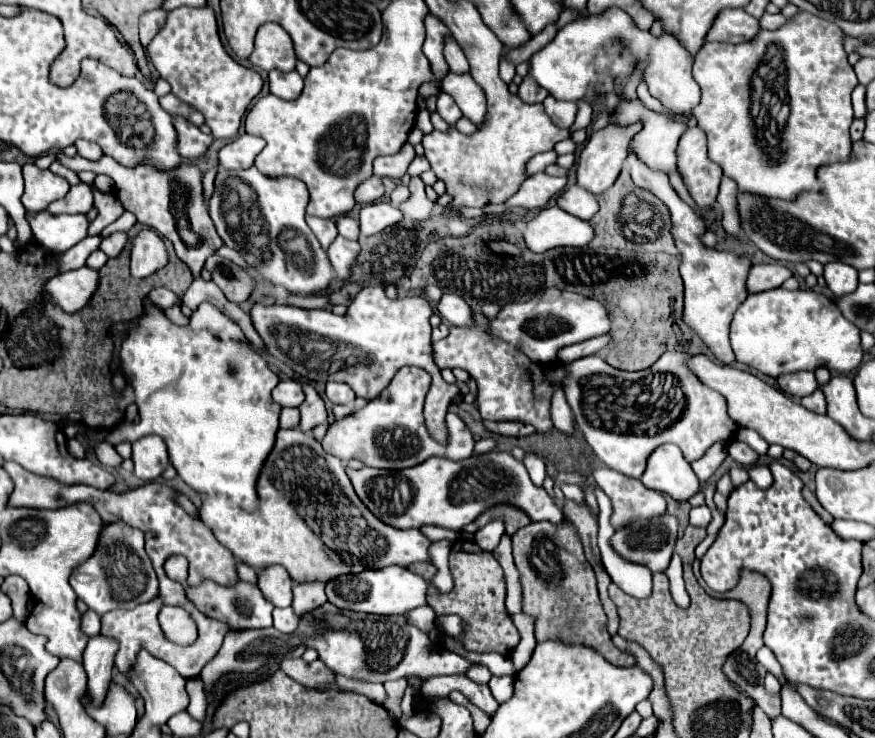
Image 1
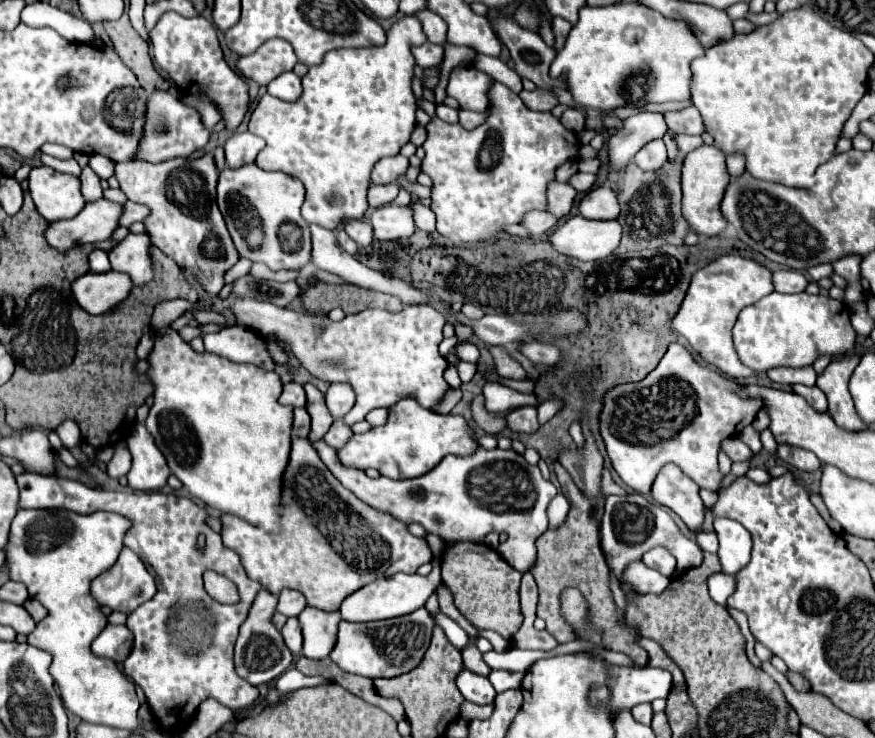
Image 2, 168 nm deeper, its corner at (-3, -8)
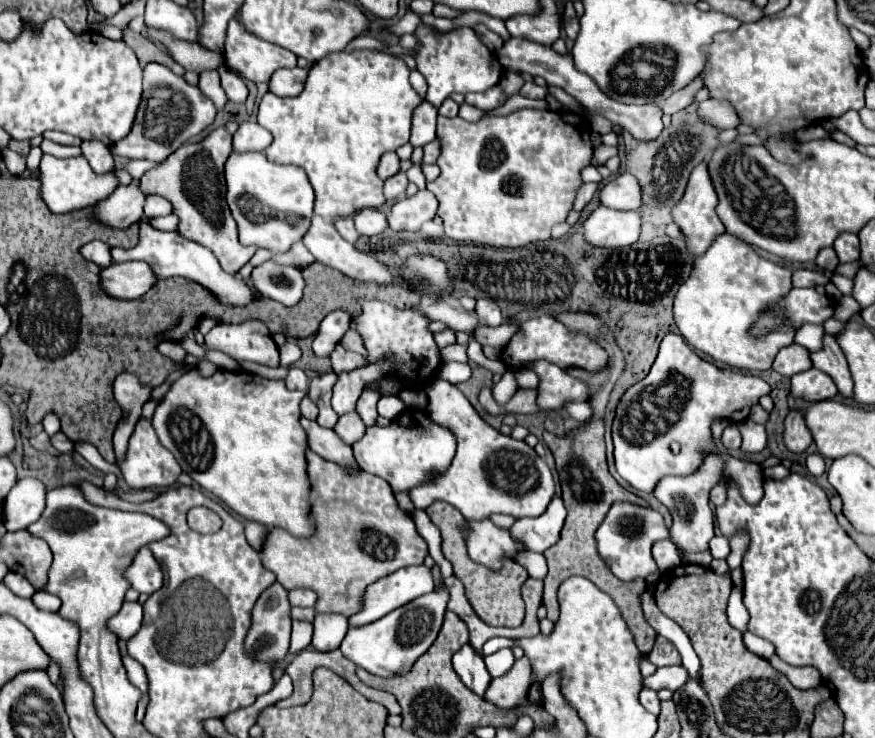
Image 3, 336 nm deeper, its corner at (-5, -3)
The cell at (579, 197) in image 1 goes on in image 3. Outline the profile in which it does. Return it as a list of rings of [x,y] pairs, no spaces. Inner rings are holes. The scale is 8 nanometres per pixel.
[[[623,172],[601,188],[599,200],[603,206],[613,210],[637,210],[641,204],[639,184],[629,172]]]

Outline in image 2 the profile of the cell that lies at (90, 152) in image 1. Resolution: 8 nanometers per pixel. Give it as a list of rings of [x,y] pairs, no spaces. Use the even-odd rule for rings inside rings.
[[[91,155],[89,159],[89,165],[93,167],[93,171],[101,177],[101,179],[109,179],[115,171],[115,163],[103,155]]]

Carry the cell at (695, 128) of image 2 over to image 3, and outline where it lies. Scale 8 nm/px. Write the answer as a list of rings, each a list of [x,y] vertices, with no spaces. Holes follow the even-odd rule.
[[[705,100],[699,104],[697,108],[699,118],[717,128],[717,130],[729,130],[729,128],[737,128],[739,126],[739,116],[737,112],[731,108],[731,104],[727,102],[719,102],[719,100]]]

